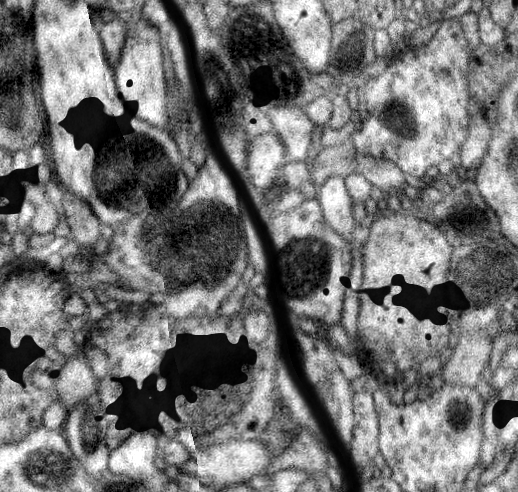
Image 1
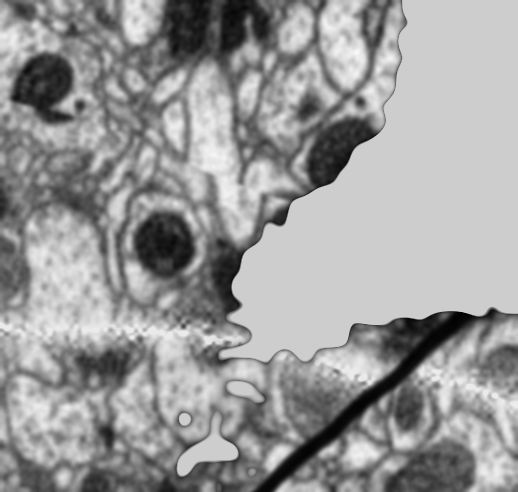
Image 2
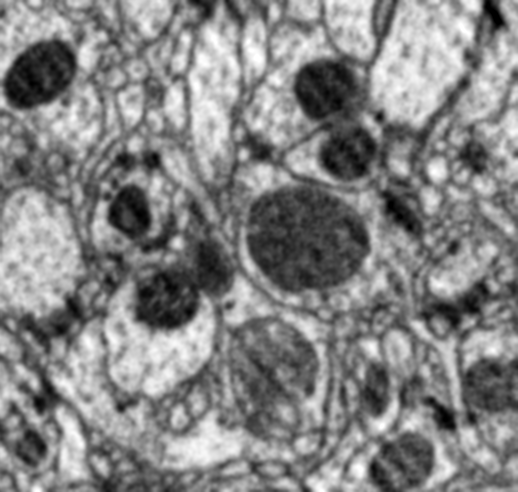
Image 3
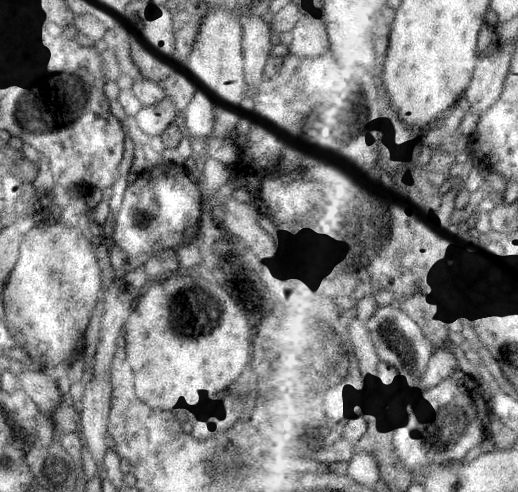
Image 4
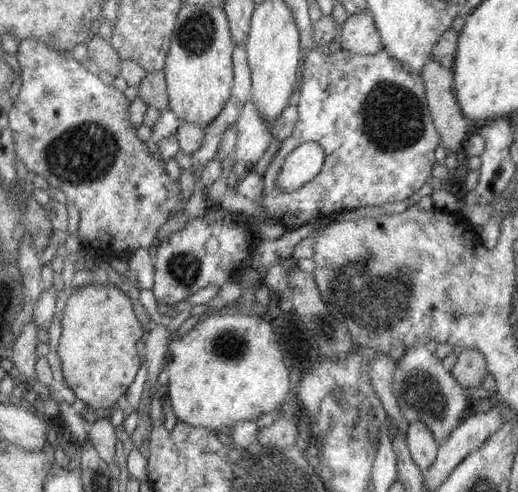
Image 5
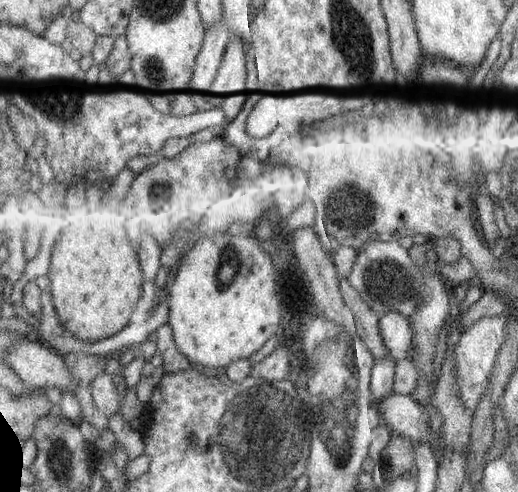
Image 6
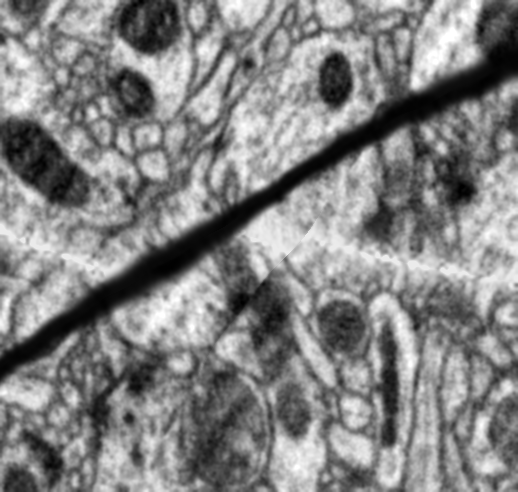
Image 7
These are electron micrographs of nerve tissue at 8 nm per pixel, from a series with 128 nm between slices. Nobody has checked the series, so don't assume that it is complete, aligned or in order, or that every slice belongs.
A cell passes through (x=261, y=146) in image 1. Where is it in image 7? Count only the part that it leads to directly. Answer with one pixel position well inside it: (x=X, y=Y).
(x=207, y=106)

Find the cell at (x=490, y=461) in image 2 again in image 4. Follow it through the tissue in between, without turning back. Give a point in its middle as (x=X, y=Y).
(x=444, y=425)

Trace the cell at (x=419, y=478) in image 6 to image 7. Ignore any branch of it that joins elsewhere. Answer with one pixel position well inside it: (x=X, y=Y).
(x=393, y=354)

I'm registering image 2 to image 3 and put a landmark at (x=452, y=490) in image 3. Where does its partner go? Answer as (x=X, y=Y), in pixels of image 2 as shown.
(x=492, y=491)

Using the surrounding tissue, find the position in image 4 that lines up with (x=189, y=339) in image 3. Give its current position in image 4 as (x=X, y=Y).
(x=217, y=357)

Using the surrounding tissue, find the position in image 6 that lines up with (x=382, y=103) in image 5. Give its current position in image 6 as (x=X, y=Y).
(x=347, y=40)

